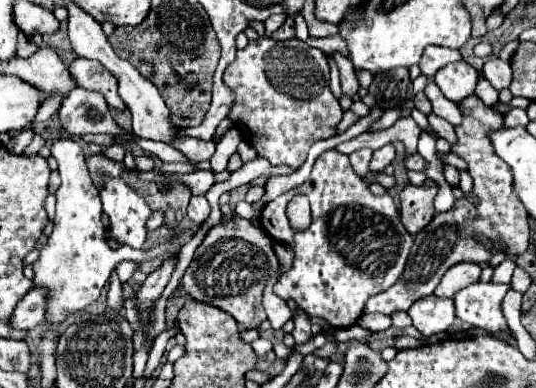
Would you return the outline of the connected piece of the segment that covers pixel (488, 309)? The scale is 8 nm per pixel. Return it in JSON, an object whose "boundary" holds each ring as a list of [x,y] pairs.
{"boundary":[[[476,281],[456,293],[456,317],[470,327],[478,327],[488,331],[490,335],[510,341],[512,331],[506,323],[506,317],[502,313],[502,299],[510,285],[498,285],[498,283],[482,283]]]}

